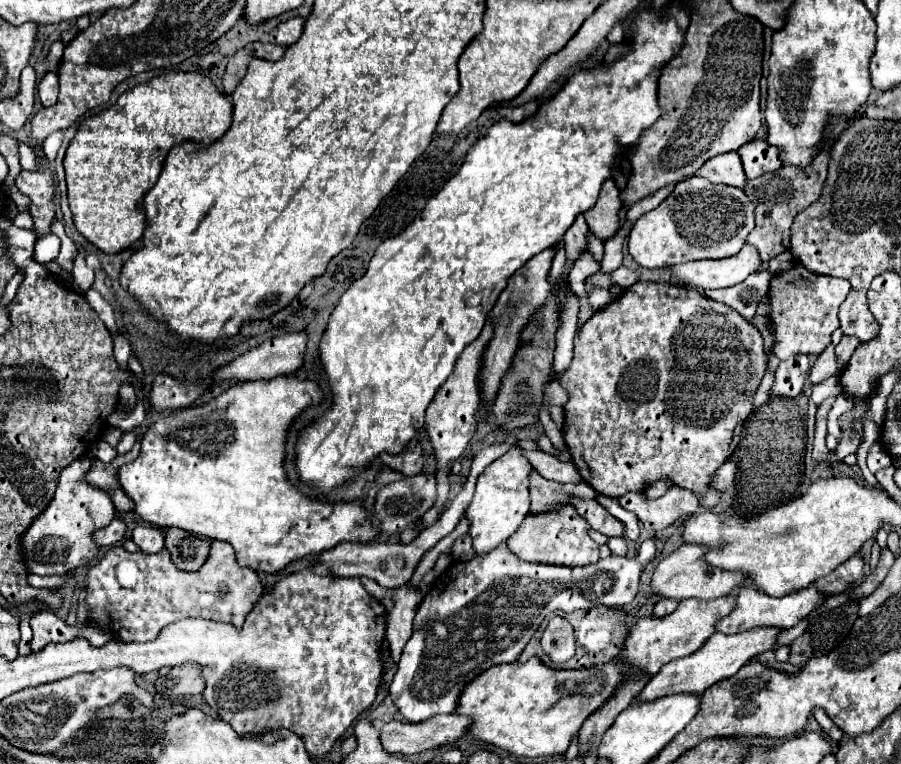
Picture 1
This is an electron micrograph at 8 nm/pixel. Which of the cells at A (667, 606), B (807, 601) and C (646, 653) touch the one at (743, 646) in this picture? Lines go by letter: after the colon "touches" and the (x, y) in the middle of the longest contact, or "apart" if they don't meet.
A: apart
B: touches (749, 629)
C: touches (683, 657)

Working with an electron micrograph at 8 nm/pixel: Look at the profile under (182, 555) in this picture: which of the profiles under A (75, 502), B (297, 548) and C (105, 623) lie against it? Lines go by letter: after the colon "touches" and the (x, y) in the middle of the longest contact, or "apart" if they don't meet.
A: apart
B: touches (188, 531)
C: touches (182, 569)

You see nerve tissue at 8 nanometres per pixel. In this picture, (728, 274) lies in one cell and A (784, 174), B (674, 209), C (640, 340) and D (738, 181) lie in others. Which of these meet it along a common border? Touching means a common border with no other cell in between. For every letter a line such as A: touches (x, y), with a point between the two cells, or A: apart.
A: touches (757, 251)
B: touches (710, 259)
C: touches (690, 286)
D: apart

